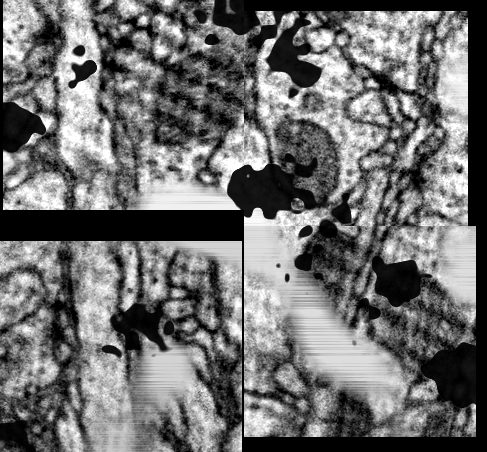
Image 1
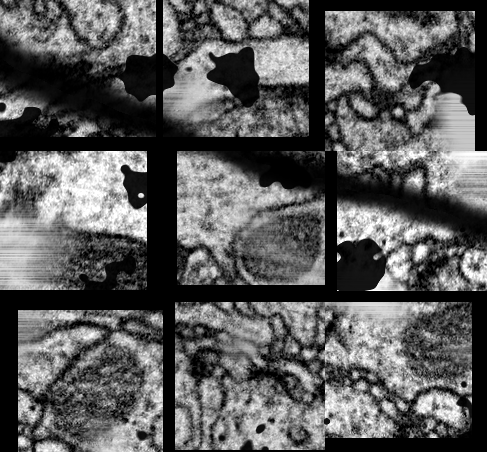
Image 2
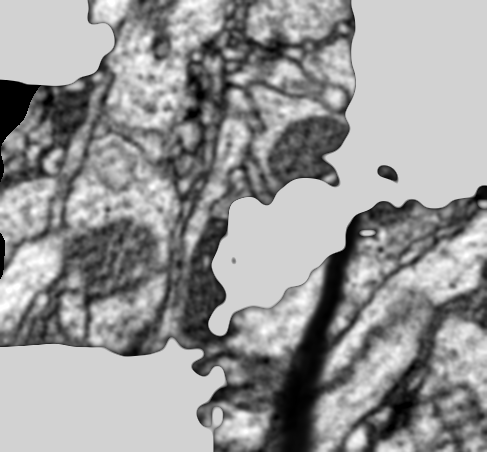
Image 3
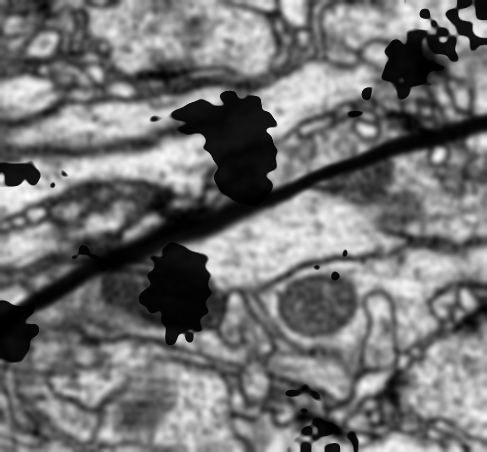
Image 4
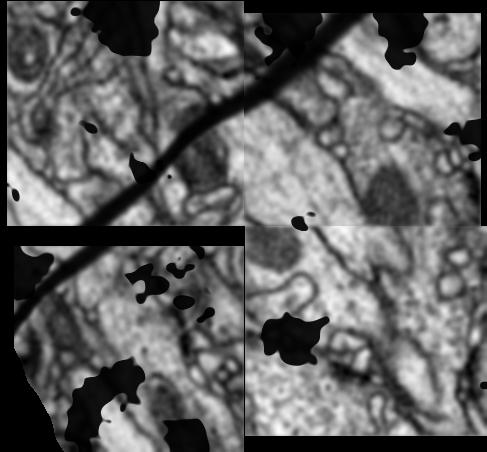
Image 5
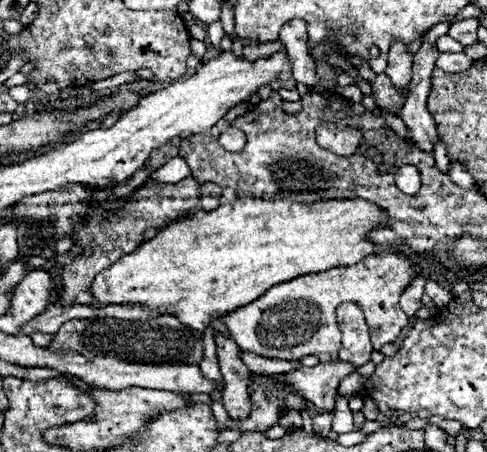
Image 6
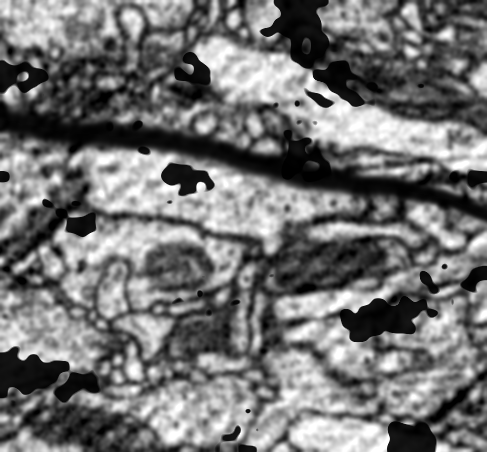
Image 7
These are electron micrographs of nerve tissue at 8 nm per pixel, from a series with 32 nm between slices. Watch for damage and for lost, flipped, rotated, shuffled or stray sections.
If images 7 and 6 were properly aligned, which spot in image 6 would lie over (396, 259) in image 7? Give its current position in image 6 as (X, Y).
(71, 338)

